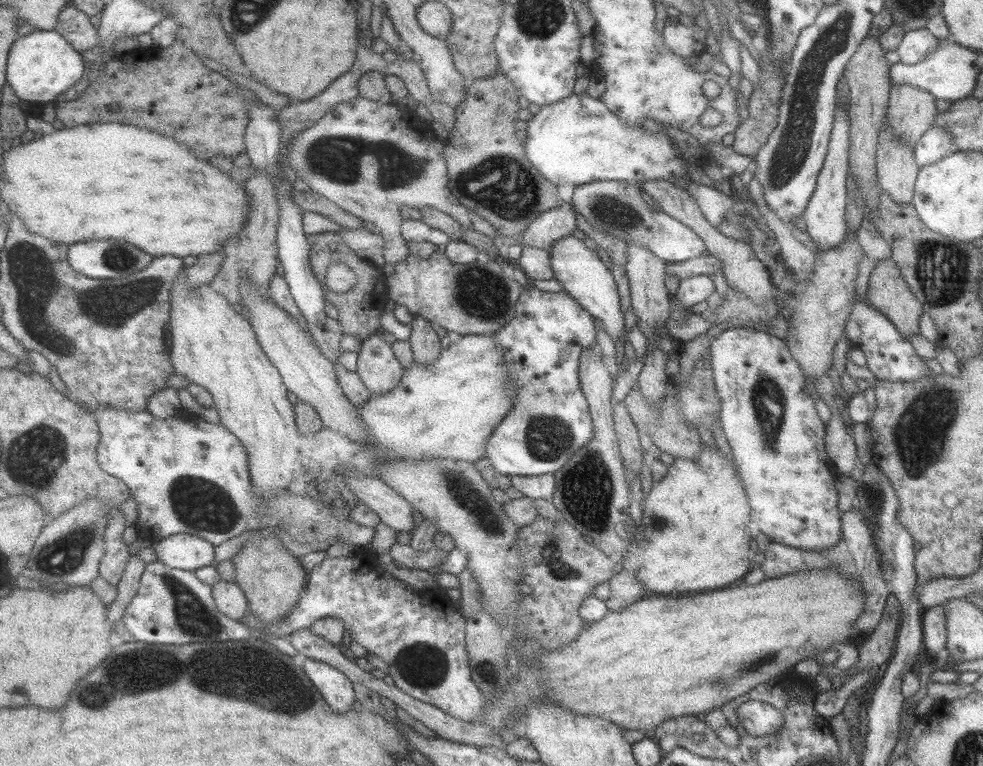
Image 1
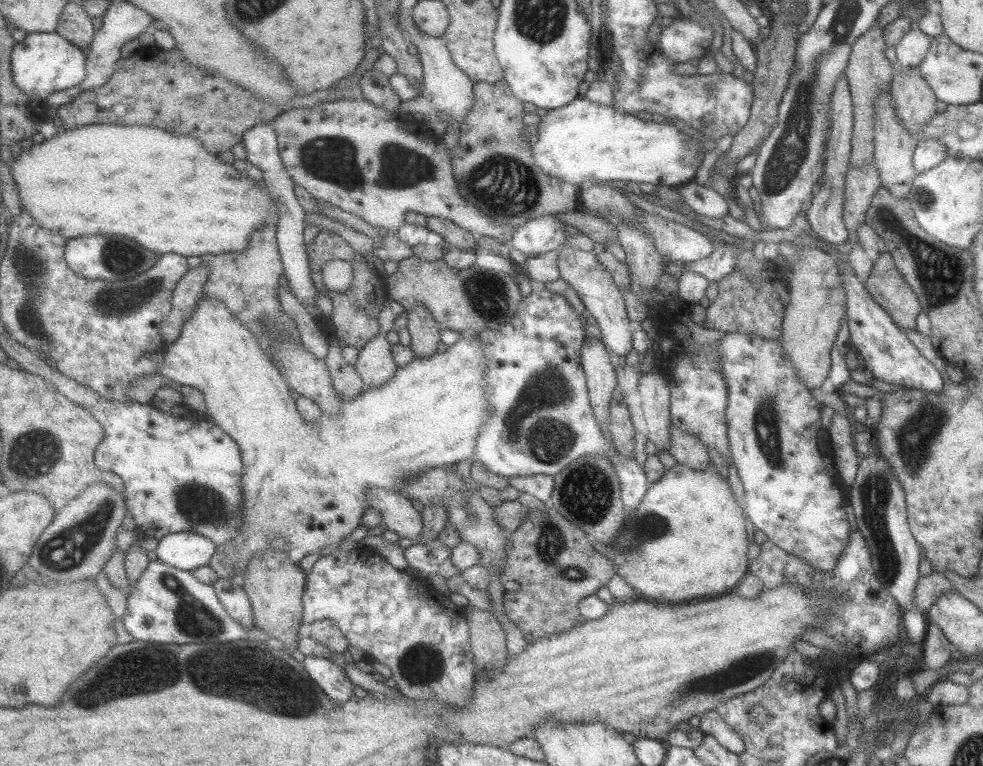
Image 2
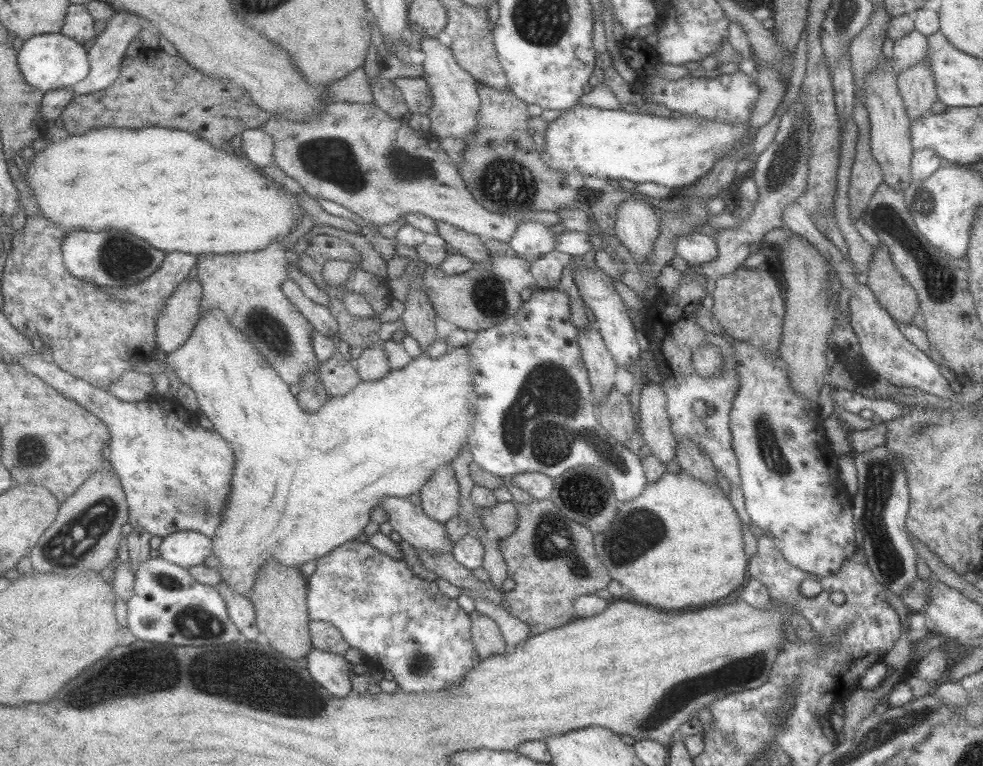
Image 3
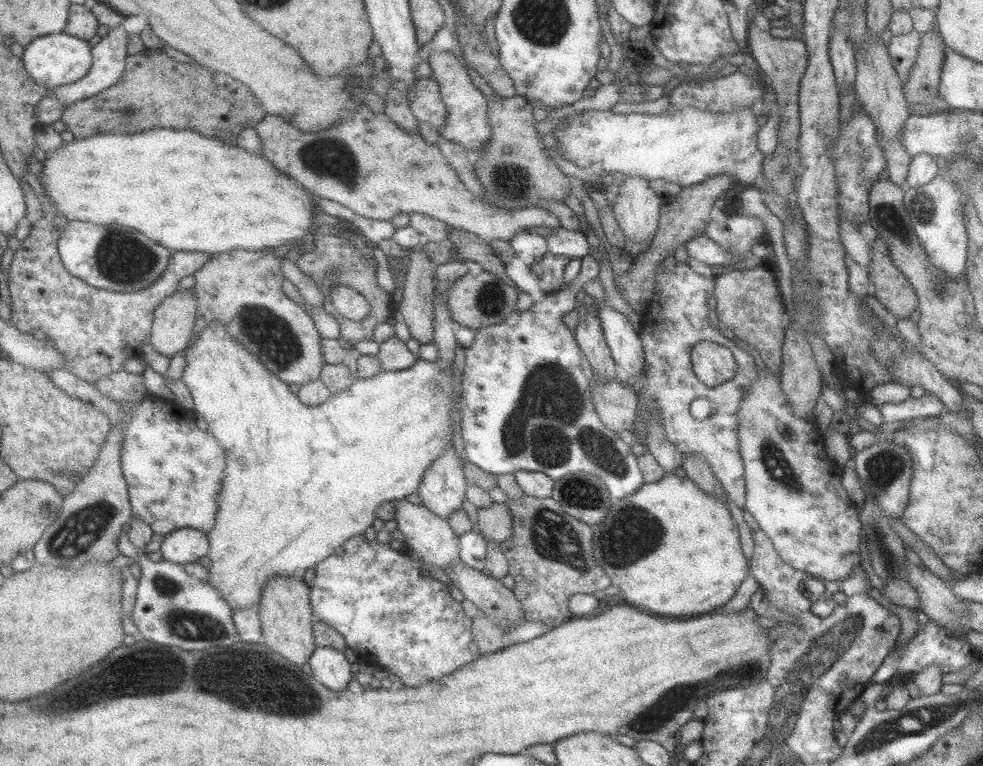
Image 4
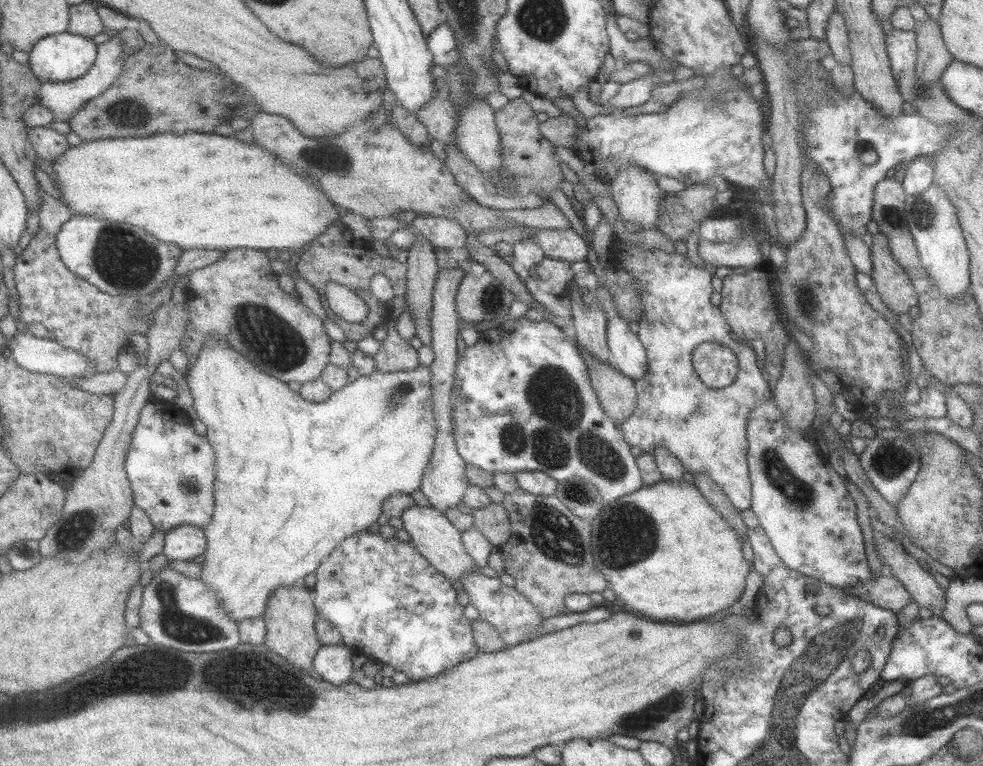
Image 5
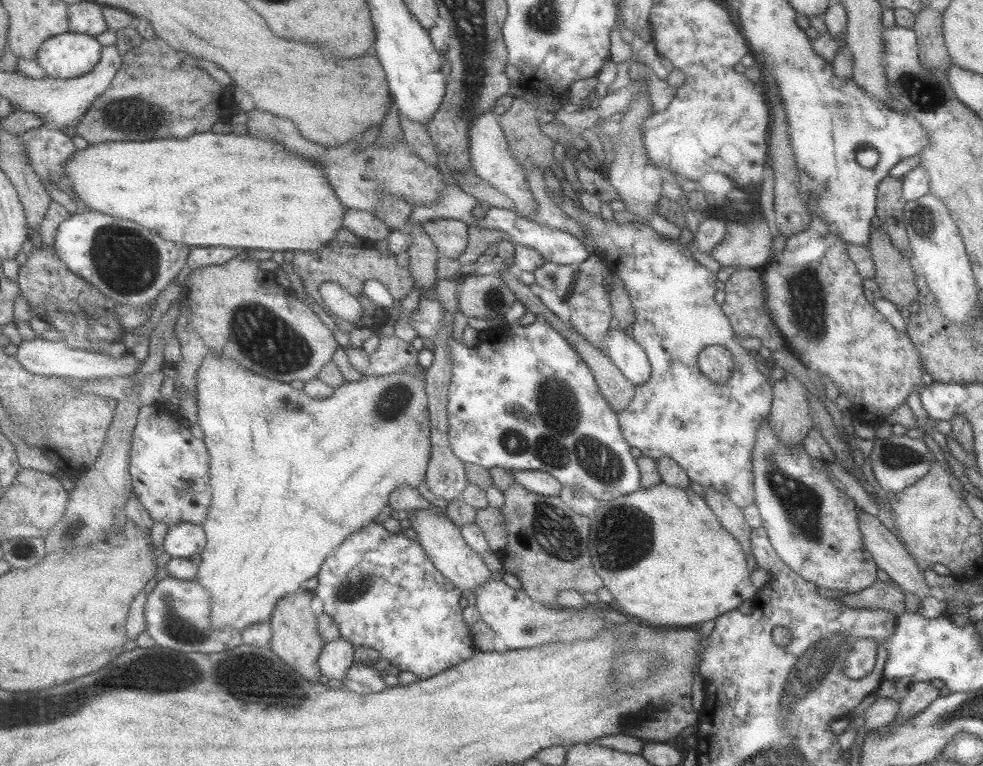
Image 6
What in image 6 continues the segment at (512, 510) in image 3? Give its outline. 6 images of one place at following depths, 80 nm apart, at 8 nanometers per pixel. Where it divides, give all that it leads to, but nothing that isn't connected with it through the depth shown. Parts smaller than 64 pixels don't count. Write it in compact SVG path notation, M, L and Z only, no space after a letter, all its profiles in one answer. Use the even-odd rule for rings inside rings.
M493 506L478 509L474 523L486 538L488 550L498 554L506 545L508 537L501 509Z

